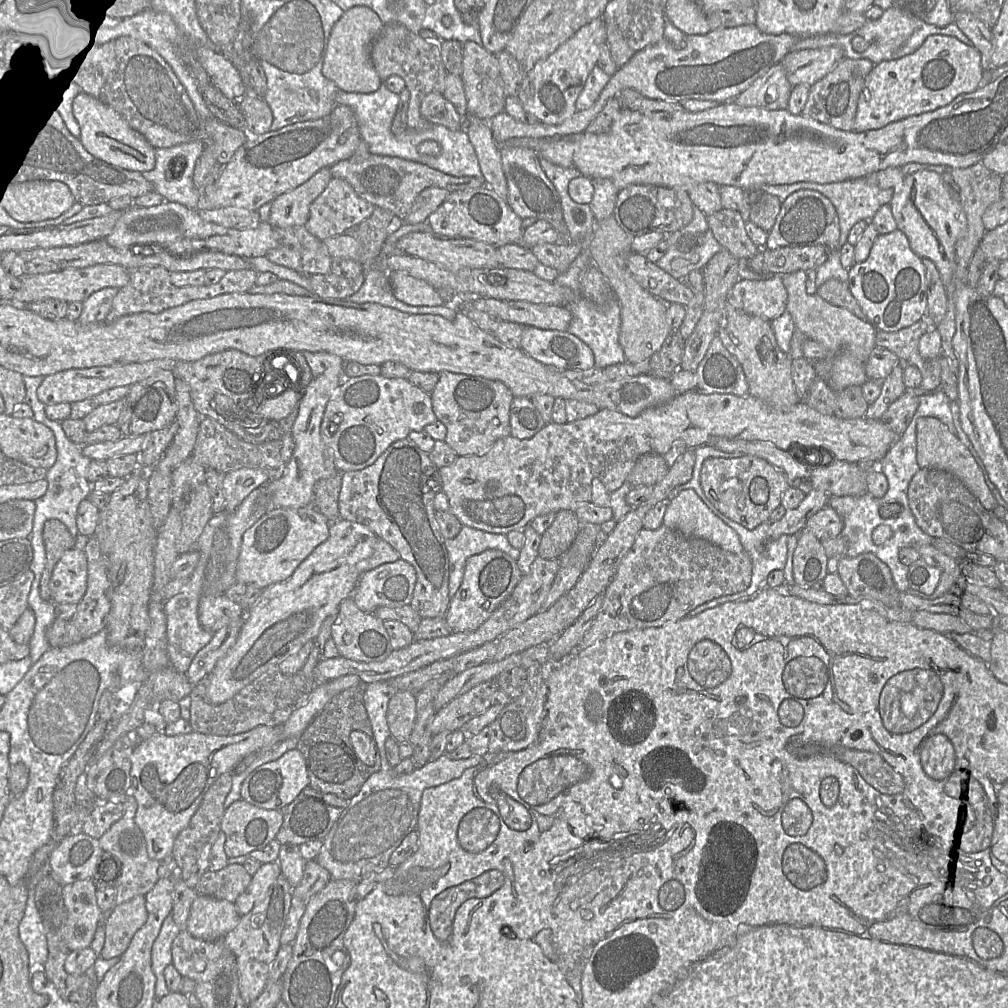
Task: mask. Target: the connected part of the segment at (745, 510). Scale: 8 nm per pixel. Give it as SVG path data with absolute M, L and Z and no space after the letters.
M748 454L736 458L705 459L700 471L700 484L706 498L722 514L749 529L768 522L789 487L782 471L766 460Z

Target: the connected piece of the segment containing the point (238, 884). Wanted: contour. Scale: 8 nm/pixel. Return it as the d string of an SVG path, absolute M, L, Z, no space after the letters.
M230 864L218 871L207 870L195 890L198 895L235 902L251 883L243 864Z

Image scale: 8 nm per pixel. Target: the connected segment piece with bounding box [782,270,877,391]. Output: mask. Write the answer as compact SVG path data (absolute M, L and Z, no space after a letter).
M798 270L782 276L783 284L787 290L788 300L786 310L791 314L795 327L799 329L808 339L820 343L828 353L830 371L826 380L834 391L840 391L849 386L861 386L868 378L866 376L865 364L875 347L876 328L862 320L846 308L833 305L816 294L808 294L806 290L807 271Z

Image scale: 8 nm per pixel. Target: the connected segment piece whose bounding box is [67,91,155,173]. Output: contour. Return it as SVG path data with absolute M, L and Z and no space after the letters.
M75 91L67 101L67 112L79 127L81 145L95 158L140 173L155 167L155 148L111 106L92 95Z

